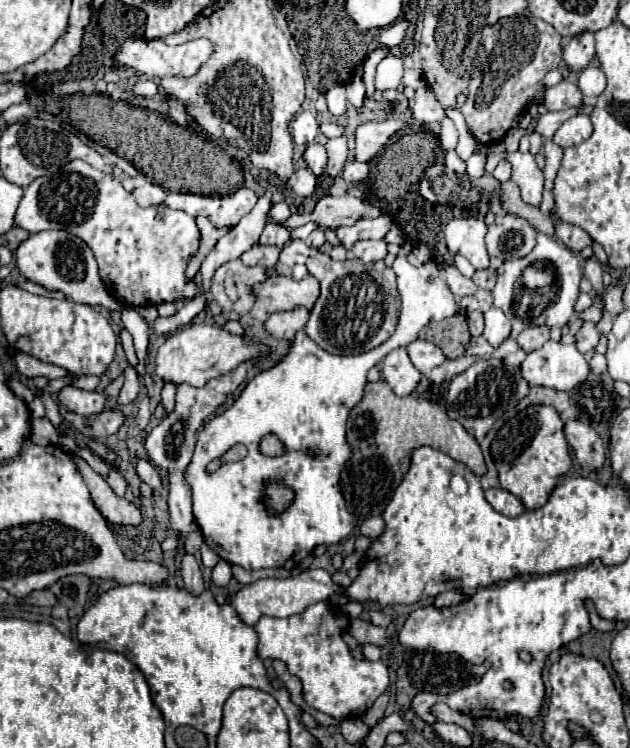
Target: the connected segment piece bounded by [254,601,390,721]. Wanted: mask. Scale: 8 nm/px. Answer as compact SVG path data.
M328 601L308 605L302 613L286 619L262 617L254 625L258 633L258 657L284 661L288 671L302 681L302 697L310 707L340 721L348 717L354 719L370 709L390 687L390 671L384 661L354 659L350 647L342 639L346 629L348 615Z

